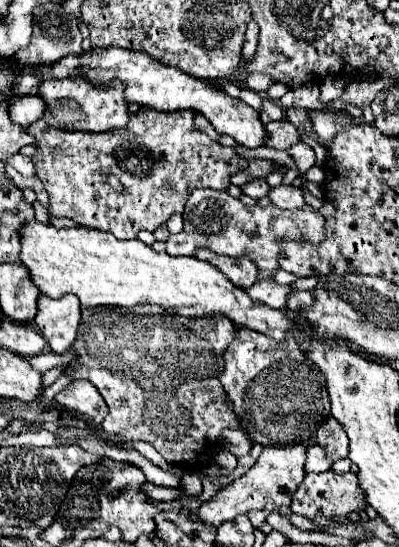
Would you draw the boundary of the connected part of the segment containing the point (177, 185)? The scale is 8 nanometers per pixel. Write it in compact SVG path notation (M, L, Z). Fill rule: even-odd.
M140 106L138 112L130 114L130 122L124 130L100 134L66 132L66 138L50 134L38 138L42 128L44 120L38 120L28 126L28 132L36 138L32 162L36 166L36 176L50 196L48 214L110 232L122 240L136 238L140 230L154 232L158 226L166 224L172 214L182 214L194 188L226 190L230 174L248 166L232 148L196 130L192 110L158 112ZM104 176L116 176L124 186L124 194L106 188Z

